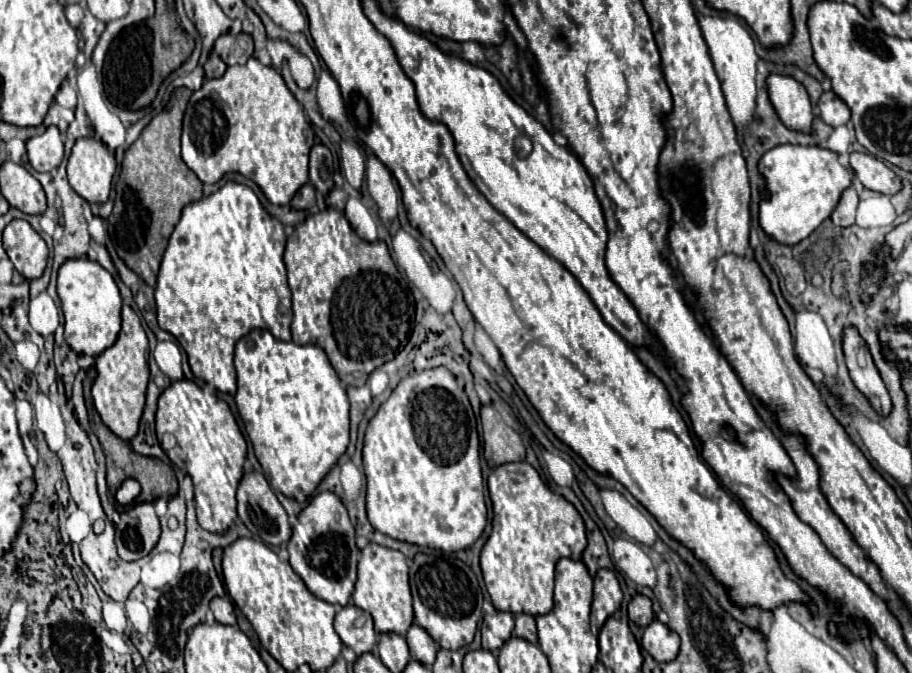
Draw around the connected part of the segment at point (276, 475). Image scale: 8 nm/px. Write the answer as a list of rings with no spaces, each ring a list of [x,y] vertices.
[[[251,330],[237,342],[235,370],[237,410],[263,472],[269,476],[275,490],[283,492],[287,498],[305,502],[349,444],[349,402],[343,382],[329,364],[323,348],[317,344],[299,346],[295,342],[283,342],[269,330]]]

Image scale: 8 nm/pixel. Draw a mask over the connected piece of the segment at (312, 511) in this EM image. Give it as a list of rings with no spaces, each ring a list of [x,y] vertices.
[[[319,492],[297,516],[293,534],[287,542],[289,564],[303,578],[305,586],[321,600],[333,606],[345,606],[351,598],[357,578],[359,548],[355,546],[355,530],[347,508],[333,492]]]

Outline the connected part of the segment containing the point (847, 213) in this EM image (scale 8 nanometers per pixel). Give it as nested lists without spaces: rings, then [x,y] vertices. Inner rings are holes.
[[[849,186],[841,198],[839,198],[839,204],[835,206],[833,214],[831,214],[831,220],[835,226],[851,226],[855,222],[855,210],[857,210],[857,190],[855,186]]]

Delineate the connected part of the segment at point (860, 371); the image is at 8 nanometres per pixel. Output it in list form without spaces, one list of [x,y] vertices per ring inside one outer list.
[[[847,328],[843,336],[843,352],[845,362],[849,368],[849,376],[855,382],[855,386],[871,400],[873,408],[879,414],[889,414],[891,400],[887,394],[887,388],[873,364],[873,358],[869,354],[869,348],[865,340],[859,336],[855,328]]]

